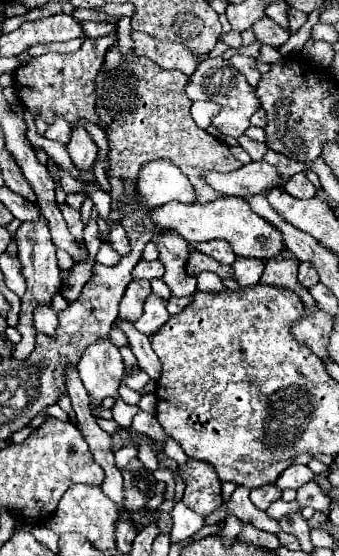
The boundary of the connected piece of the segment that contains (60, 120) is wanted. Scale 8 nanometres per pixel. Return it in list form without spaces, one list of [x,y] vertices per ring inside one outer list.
[[[56,115],[56,119],[52,121],[52,125],[46,129],[46,133],[44,133],[48,139],[56,139],[56,141],[60,141],[60,143],[68,143],[68,135],[70,135],[70,127],[68,127],[68,123],[64,121],[64,117],[60,117],[60,115]]]

